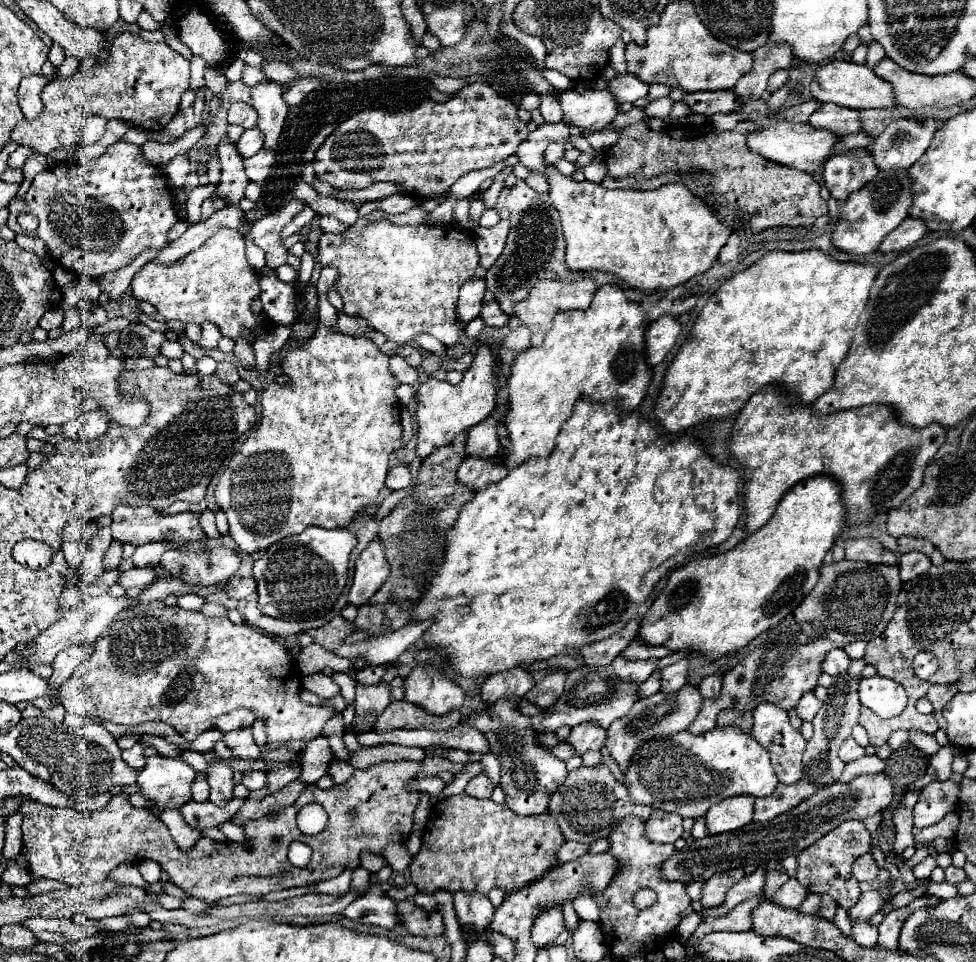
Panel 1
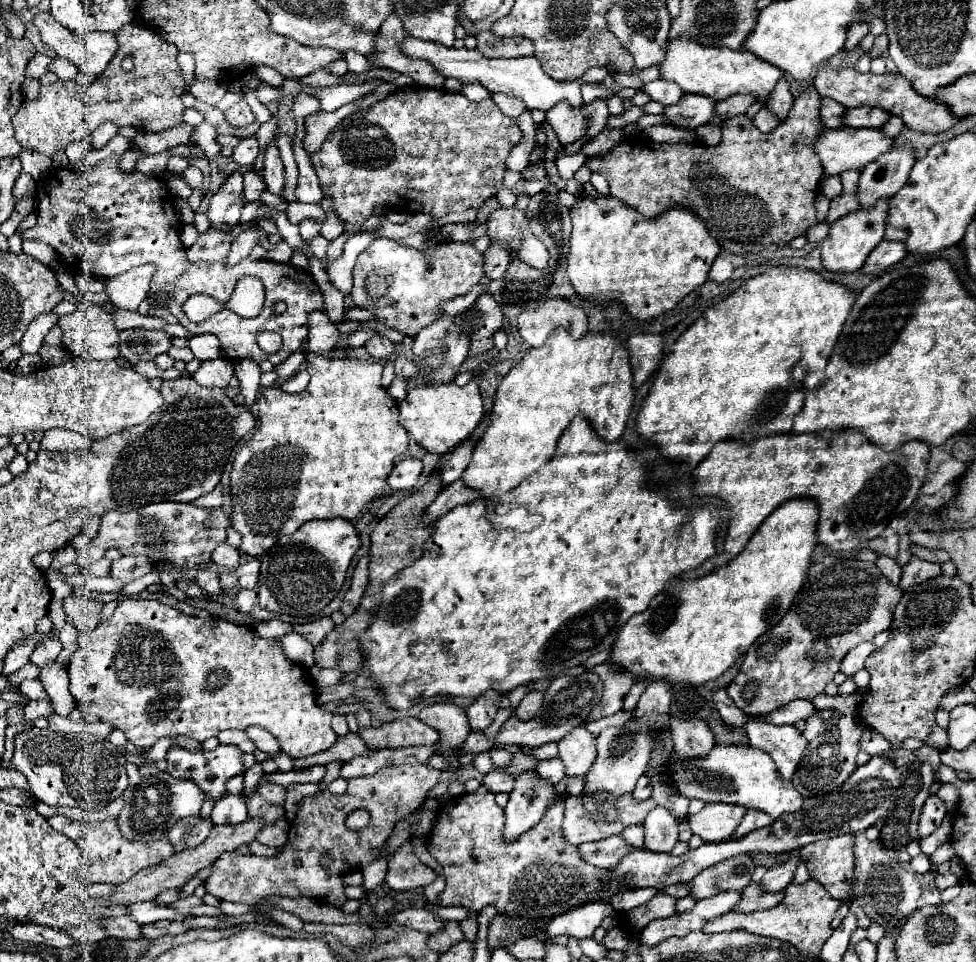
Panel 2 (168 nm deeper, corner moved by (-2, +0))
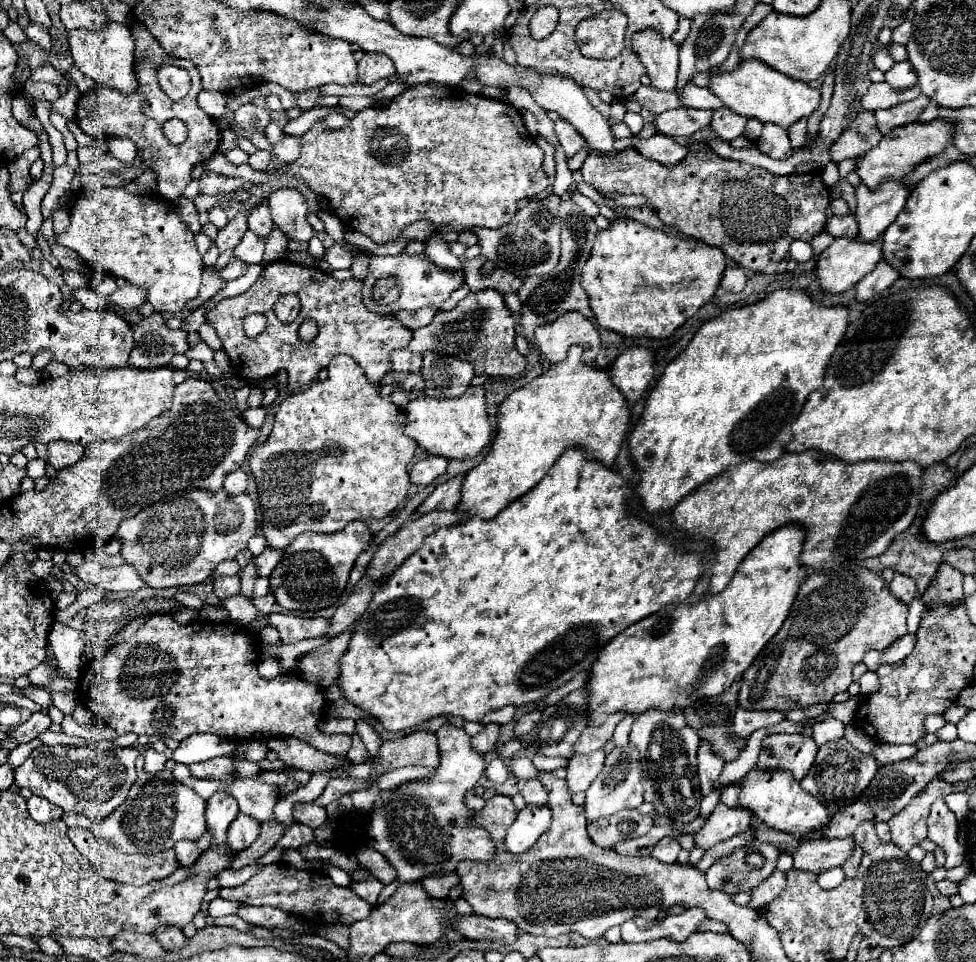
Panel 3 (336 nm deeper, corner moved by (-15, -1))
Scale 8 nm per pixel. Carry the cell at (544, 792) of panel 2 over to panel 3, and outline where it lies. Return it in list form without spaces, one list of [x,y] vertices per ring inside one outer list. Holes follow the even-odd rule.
[[[527,805],[519,811],[517,821],[509,827],[505,845],[511,853],[527,851],[539,835],[543,835],[551,825],[551,809],[549,807],[531,807]]]

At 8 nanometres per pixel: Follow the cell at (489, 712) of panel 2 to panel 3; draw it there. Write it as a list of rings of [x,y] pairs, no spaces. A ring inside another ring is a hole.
[[[491,723],[487,725],[479,735],[471,737],[471,747],[479,753],[479,755],[487,755],[489,751],[493,751],[495,743],[497,743],[497,737],[499,737],[499,725],[497,723]]]

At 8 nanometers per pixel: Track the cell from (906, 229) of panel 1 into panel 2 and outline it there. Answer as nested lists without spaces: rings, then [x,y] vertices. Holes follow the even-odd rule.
[[[882,240],[868,256],[866,264],[862,266],[862,270],[866,274],[882,274],[884,270],[888,270],[890,266],[898,264],[904,256],[906,256],[906,244],[900,240]]]

